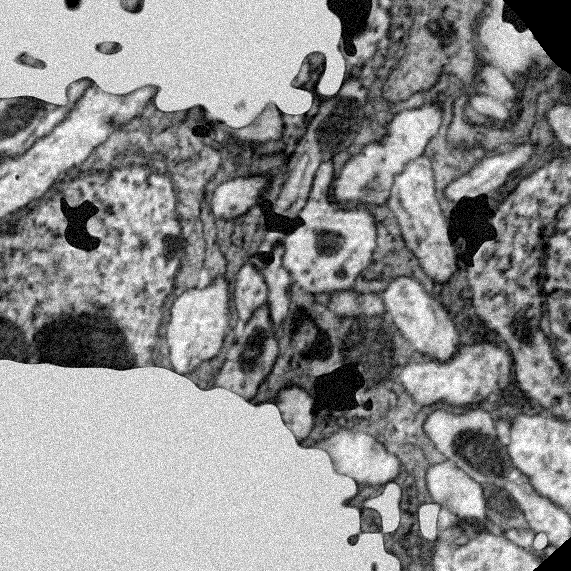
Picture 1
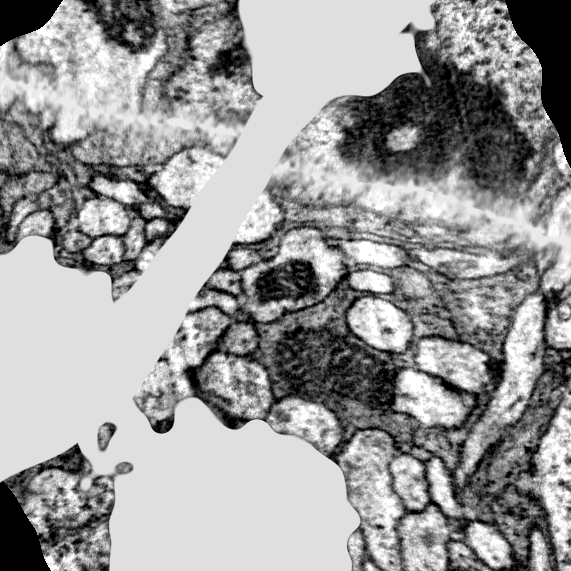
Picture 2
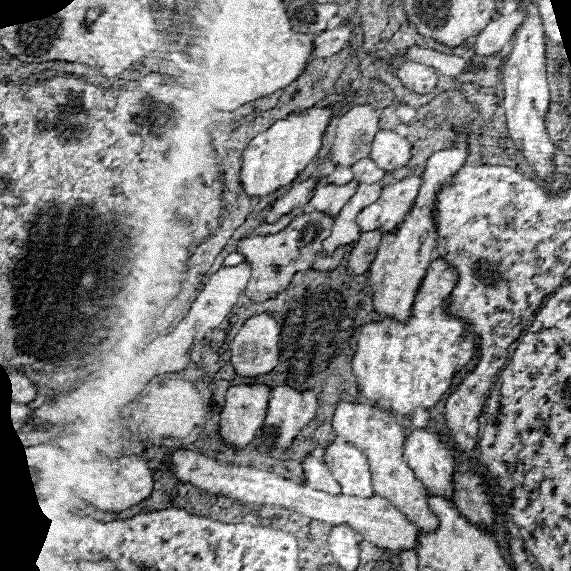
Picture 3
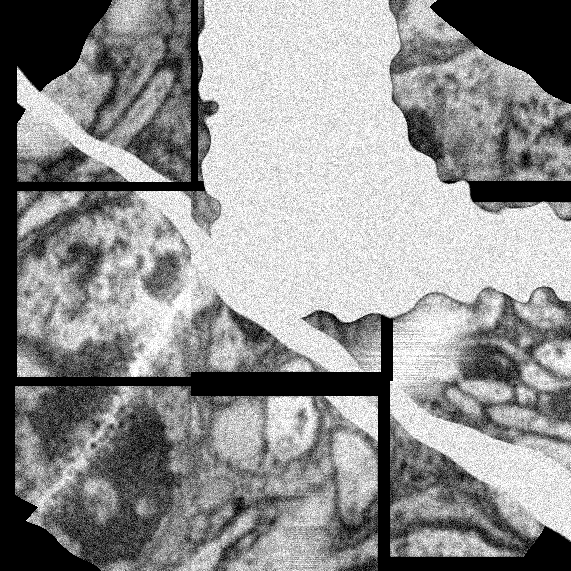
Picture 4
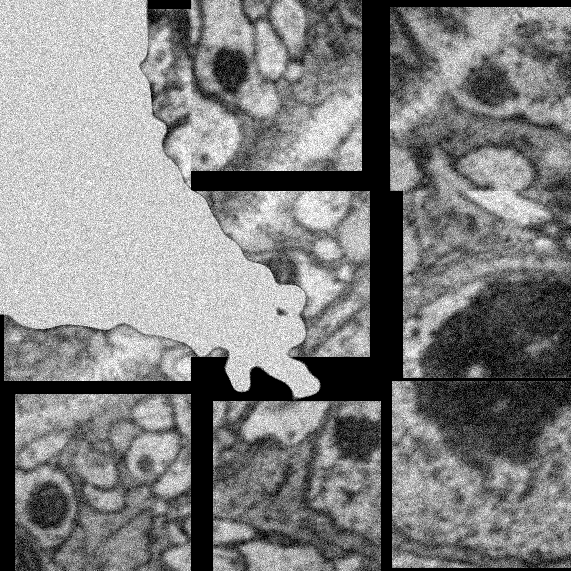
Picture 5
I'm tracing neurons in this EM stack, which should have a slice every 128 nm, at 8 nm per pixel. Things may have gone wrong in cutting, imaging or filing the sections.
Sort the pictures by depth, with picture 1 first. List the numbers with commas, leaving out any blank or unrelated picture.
1, 4, 5, 2, 3

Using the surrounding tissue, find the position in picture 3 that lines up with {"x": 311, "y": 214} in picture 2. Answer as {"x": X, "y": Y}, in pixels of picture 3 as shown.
{"x": 217, "y": 244}

